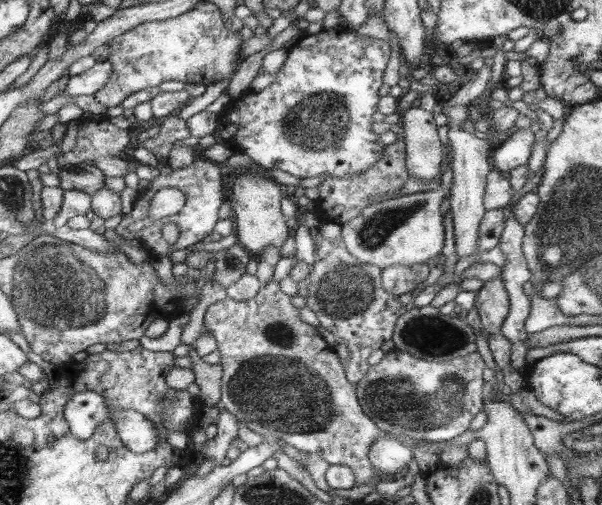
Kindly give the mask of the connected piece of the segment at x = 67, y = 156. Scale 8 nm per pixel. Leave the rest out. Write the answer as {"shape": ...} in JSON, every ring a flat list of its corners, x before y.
{"shape":[[86,115,80,119,80,128,77,133,77,144,72,151,68,151,59,155,57,160,59,166,78,165,84,161,92,161,95,167,98,167,104,176,108,177,124,177,126,175,126,161,120,157,124,151,128,151,128,143,130,143,130,135,128,130,118,128,114,123,110,123,106,115]]}

